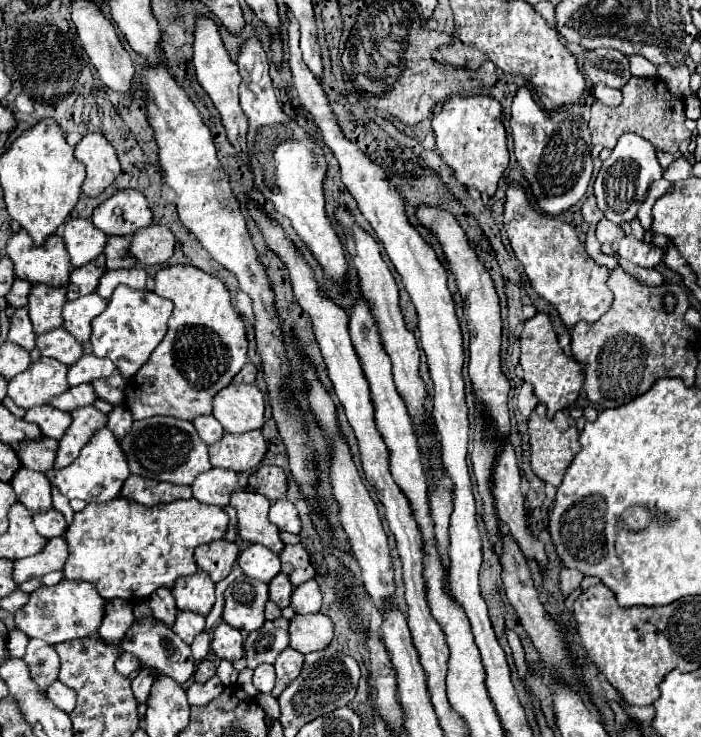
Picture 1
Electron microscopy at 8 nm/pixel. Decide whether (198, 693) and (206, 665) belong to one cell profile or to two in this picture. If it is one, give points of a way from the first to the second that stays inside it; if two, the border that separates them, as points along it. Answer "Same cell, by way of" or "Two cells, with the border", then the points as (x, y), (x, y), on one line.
Two cells, with the border (191, 681), (195, 681), (197, 684), (205, 684), (205, 682), (208, 682), (216, 675)

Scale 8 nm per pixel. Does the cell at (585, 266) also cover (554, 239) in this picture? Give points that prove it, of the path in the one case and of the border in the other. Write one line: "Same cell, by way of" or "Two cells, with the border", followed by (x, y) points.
Same cell, by way of (571, 262)

